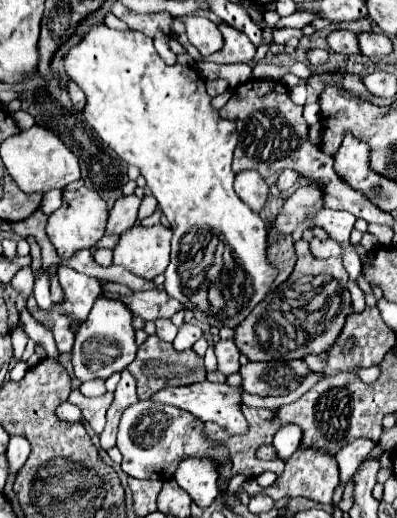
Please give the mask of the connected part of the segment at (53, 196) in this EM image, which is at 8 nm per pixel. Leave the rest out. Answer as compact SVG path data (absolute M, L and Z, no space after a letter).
M50 190L50 192L44 194L44 200L42 200L42 208L40 210L46 216L50 216L60 206L60 202L62 202L62 192L60 190Z

